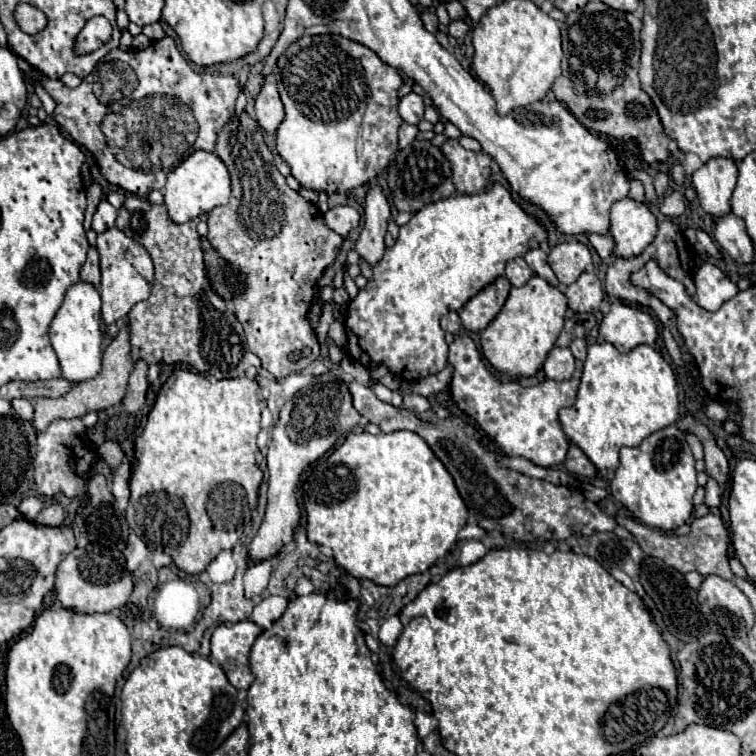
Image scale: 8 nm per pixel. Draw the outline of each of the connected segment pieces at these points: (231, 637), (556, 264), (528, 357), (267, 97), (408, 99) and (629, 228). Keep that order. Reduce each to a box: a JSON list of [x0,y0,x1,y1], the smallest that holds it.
[[211,620,261,690],[547,240,593,284],[479,276,567,378],[255,80,285,134],[399,92,423,124],[611,198,657,258]]

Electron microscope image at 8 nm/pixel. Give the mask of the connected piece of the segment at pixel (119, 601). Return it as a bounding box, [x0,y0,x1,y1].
[55,544,133,614]

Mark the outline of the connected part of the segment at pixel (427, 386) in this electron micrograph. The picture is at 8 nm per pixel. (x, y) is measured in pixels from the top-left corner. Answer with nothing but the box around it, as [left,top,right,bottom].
[413,364,453,396]

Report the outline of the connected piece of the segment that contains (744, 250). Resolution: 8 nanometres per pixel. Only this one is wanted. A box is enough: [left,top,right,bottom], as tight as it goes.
[713,214,755,266]

